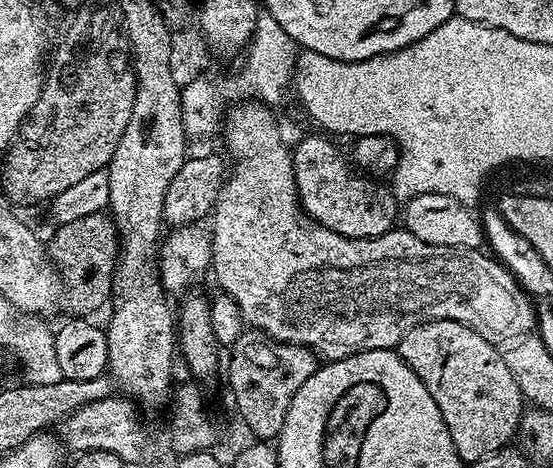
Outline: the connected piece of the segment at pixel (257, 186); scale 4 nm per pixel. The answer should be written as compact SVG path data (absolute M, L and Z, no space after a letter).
M257 100L239 101L239 106L230 110L226 118L226 150L225 153L231 159L238 158L232 162L232 169L228 177L222 183L222 191L218 193L218 199L214 202L212 219L214 218L214 230L210 235L210 265L212 267L212 278L218 281L218 290L221 293L232 296L236 300L236 308L240 308L240 316L247 327L260 330L262 333L275 338L277 342L290 342L293 346L307 346L318 355L319 359L326 362L344 360L353 354L360 352L372 352L373 350L394 350L409 330L416 328L421 322L430 322L433 318L440 320L456 320L460 324L470 326L480 336L495 344L506 344L515 340L521 334L531 333L536 326L536 306L529 294L523 290L521 284L497 258L489 253L482 254L481 249L472 248L448 248L447 246L433 246L424 244L412 232L404 228L389 230L387 234L381 234L375 238L345 238L328 228L318 225L313 218L309 218L298 201L298 189L294 183L294 155L291 147L286 147L278 126L274 123L275 112L269 105Z

